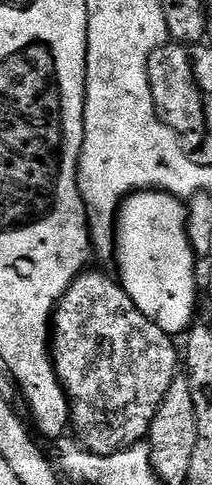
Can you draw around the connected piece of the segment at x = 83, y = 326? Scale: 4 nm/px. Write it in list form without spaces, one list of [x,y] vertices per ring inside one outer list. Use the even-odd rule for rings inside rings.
[[[84,272],[75,278],[70,288],[61,296],[59,305],[55,307],[53,329],[49,335],[51,361],[55,363],[59,383],[63,385],[63,391],[67,393],[67,400],[71,403],[70,429],[80,446],[88,450],[89,453],[101,457],[109,457],[113,453],[119,453],[129,449],[130,446],[142,443],[146,439],[153,424],[153,416],[157,416],[157,408],[161,408],[161,400],[165,400],[165,392],[169,392],[169,384],[173,384],[176,373],[181,366],[181,354],[180,351],[179,354],[175,351],[175,346],[171,343],[174,342],[172,335],[157,328],[157,324],[153,324],[153,320],[146,318],[137,308],[137,304],[133,304],[131,297],[124,292],[122,285],[112,275],[111,278],[107,274],[90,274],[90,272]]]

